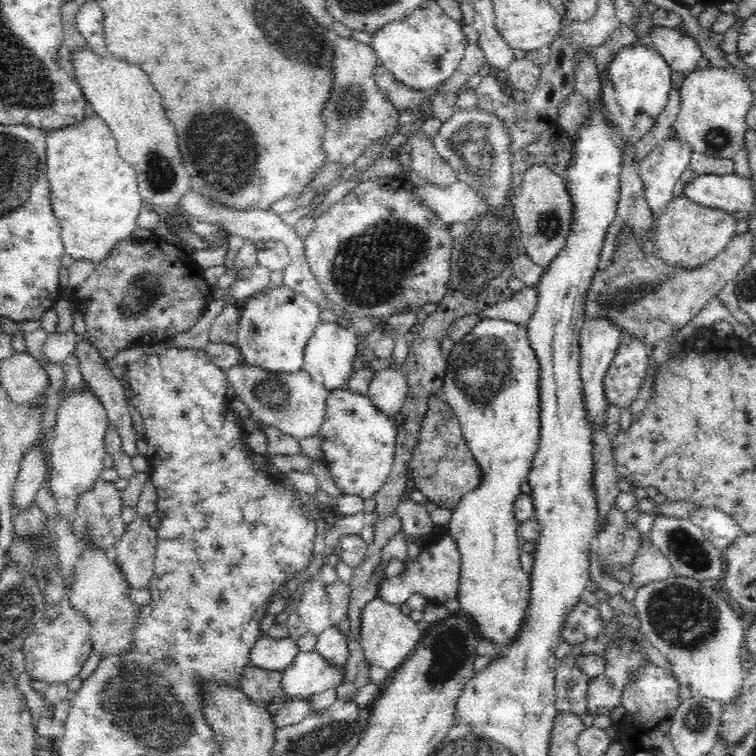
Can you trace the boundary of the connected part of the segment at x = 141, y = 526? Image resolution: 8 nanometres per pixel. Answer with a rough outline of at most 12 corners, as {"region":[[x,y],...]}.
{"region":[[138,515],[115,544],[130,589],[148,588],[158,530]]}

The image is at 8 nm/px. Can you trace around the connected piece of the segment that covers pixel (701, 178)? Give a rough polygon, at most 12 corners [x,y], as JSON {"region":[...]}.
{"region":[[694,173],[683,195],[730,213],[752,208],[752,181]]}

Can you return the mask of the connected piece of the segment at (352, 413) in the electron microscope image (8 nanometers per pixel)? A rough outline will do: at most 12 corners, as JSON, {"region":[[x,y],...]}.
{"region":[[329,391],[318,434],[343,494],[391,475],[396,426],[368,395]]}

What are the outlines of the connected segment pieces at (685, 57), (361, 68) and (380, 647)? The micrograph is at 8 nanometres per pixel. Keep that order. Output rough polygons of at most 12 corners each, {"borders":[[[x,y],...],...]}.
{"borders":[[[650,27],[650,47],[672,72],[690,74],[700,47],[677,27]],[[336,37],[327,160],[346,167],[397,130],[377,56]],[[378,597],[361,618],[366,658],[397,670],[425,630]]]}

